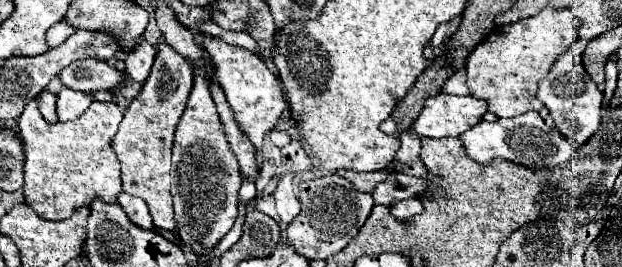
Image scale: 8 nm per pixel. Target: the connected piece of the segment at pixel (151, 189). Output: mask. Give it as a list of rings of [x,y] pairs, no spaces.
[[[165,41],[159,43],[153,69],[147,81],[143,83],[143,89],[139,91],[139,95],[127,107],[123,121],[119,123],[119,131],[113,137],[113,149],[121,163],[123,191],[145,199],[155,227],[165,231],[175,231],[173,203],[169,193],[171,147],[173,147],[173,133],[185,111],[191,87],[193,87],[191,63],[187,63],[187,59],[183,59]]]

